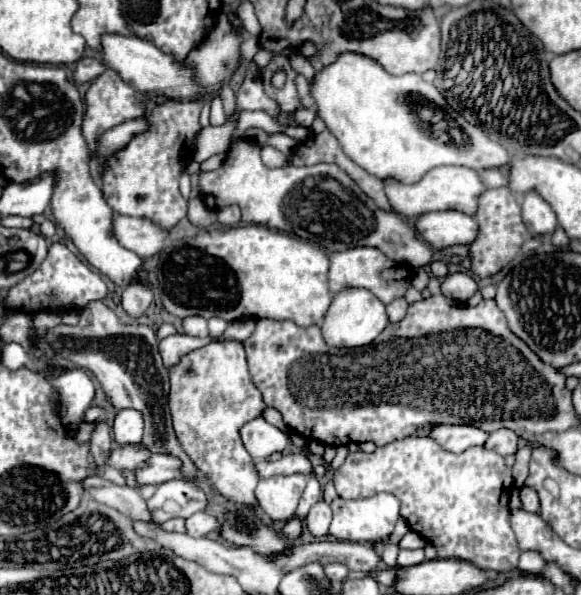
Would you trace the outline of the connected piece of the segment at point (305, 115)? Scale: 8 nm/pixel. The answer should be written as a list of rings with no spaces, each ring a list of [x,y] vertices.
[[[297,110],[295,114],[295,124],[297,126],[305,126],[305,128],[311,128],[311,124],[313,124],[313,120],[315,120],[315,112],[313,110]]]

